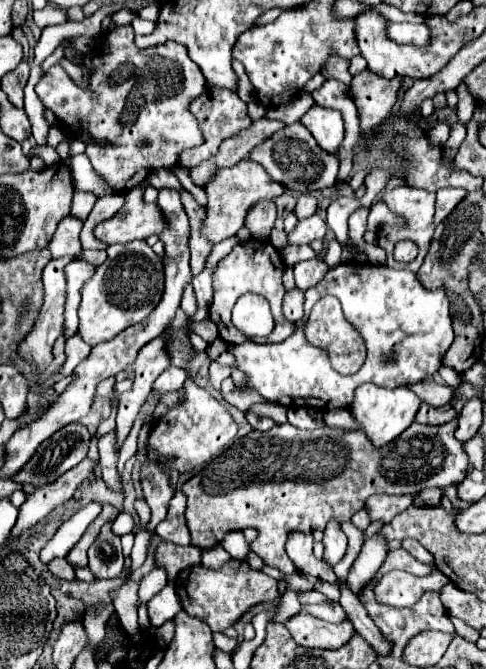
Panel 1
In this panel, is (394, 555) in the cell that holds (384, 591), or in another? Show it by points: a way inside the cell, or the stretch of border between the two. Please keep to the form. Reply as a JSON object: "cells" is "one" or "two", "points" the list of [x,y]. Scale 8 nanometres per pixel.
{"cells":"two","points":[[378,576],[388,574],[392,571],[405,571],[417,576],[428,576],[430,573],[432,573],[432,571],[434,571],[435,568]]}

